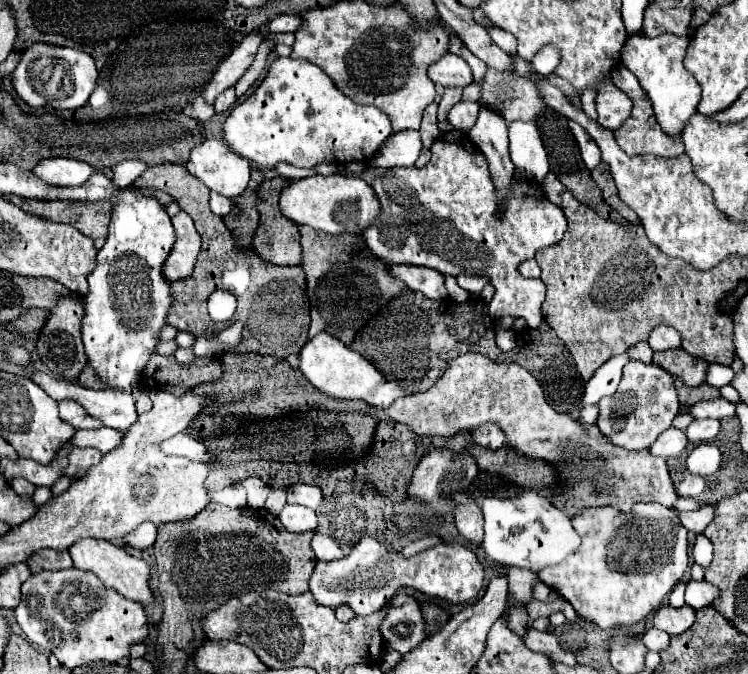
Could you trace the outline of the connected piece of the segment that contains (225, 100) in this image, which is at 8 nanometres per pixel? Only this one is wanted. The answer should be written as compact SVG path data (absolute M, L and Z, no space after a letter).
M230 87L216 97L214 109L216 109L216 113L226 113L234 103L236 103L236 93L234 93L234 87Z

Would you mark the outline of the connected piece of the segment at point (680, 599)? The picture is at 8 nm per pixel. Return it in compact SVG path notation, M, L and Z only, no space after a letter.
M680 582L673 589L669 596L669 604L673 607L681 607L685 604L684 594L685 594L686 583Z

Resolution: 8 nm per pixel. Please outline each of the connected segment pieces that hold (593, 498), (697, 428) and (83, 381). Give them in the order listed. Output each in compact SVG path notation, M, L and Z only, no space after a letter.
M466 353L448 363L448 369L444 375L424 393L414 393L408 397L402 397L394 401L392 407L386 407L384 413L402 423L408 425L418 435L426 437L444 437L456 435L458 431L470 433L472 429L484 425L486 421L498 423L498 427L504 431L510 447L518 451L520 455L526 455L528 459L544 459L554 475L558 475L558 489L552 489L552 495L548 497L558 509L562 509L568 517L574 517L582 507L616 507L620 511L628 511L638 501L656 501L664 507L674 507L674 501L678 499L674 485L670 481L668 465L664 457L654 457L650 449L642 451L626 451L622 447L614 447L600 431L598 425L592 425L584 429L584 425L578 419L572 419L570 415L556 413L544 397L544 391L540 383L530 375L524 367L518 363L496 363L484 355L478 353Z
M700 419L692 421L686 429L686 437L690 443L710 443L716 439L720 431L720 421L718 419Z
M84 367L82 369L82 373L80 373L80 385L82 387L92 387L92 389L100 389L100 385L98 385L98 381L96 381L96 377L94 377L94 371L92 371L92 367Z

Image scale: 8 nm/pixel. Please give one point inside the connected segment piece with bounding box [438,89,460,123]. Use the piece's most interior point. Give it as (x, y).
(450, 98)

